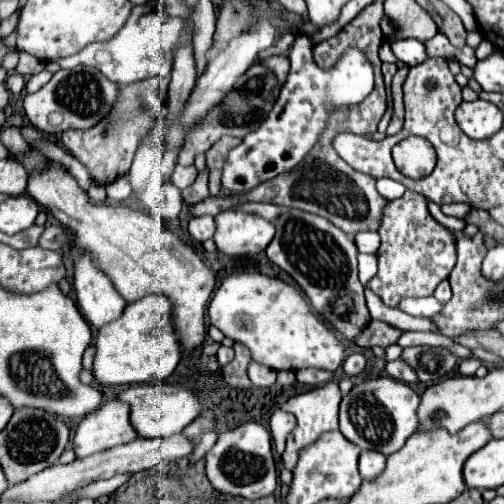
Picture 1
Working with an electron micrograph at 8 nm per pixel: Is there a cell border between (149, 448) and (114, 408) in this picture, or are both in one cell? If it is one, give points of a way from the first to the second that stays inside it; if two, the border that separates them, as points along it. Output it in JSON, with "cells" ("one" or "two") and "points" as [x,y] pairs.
{"cells":"two","points":[[76,459],[84,459],[89,457],[89,455],[94,455],[113,447],[126,445],[138,438]]}

